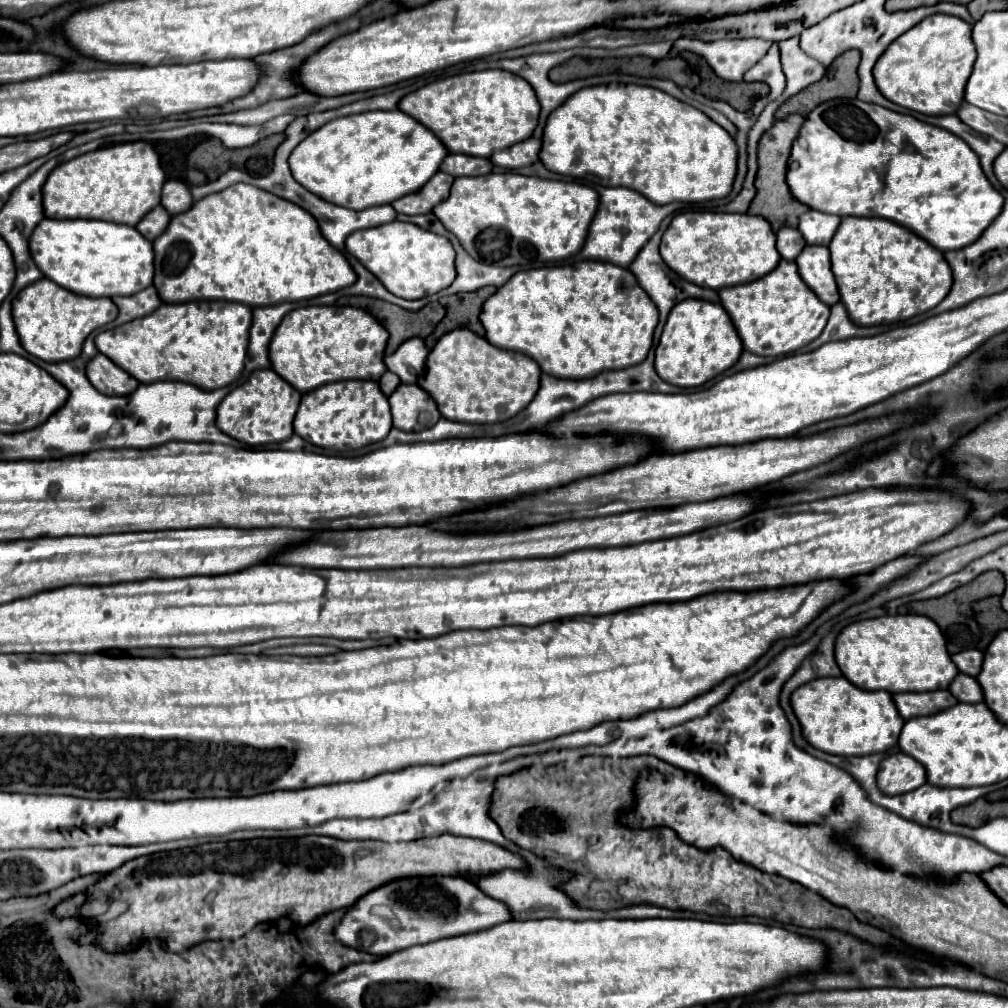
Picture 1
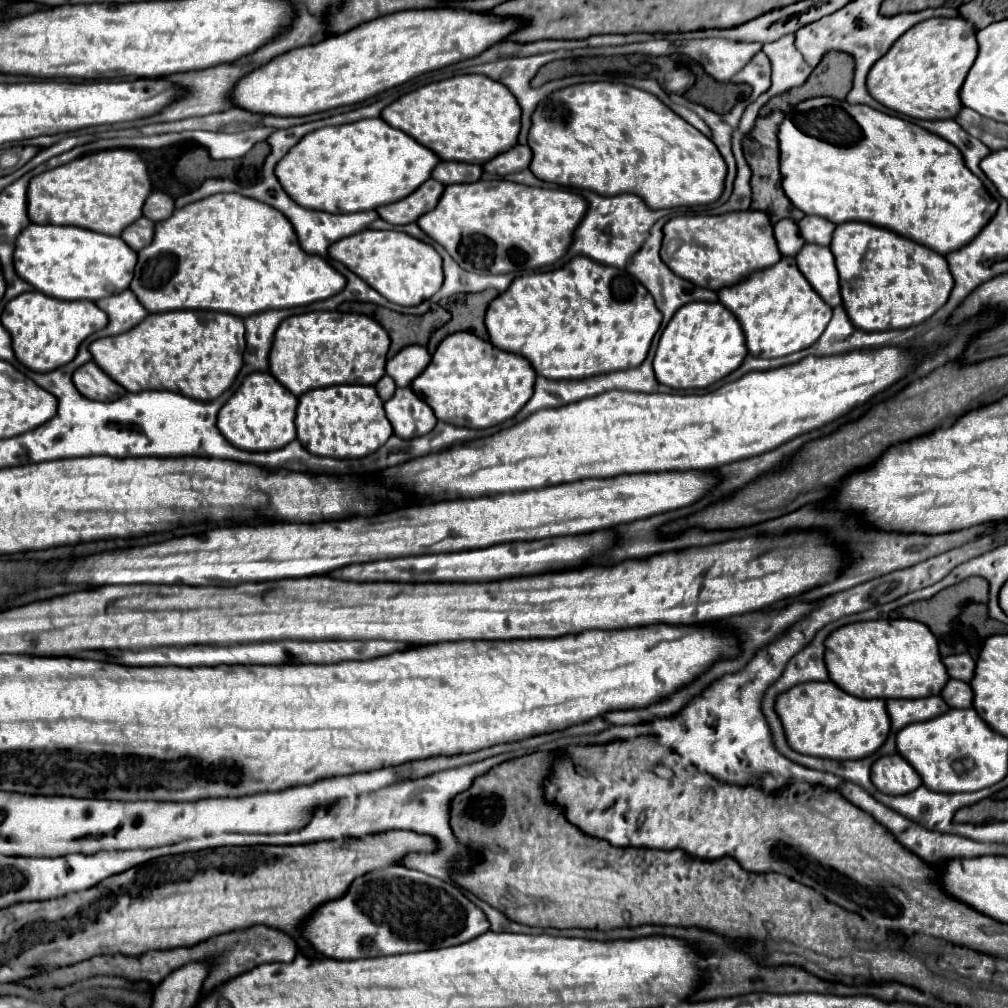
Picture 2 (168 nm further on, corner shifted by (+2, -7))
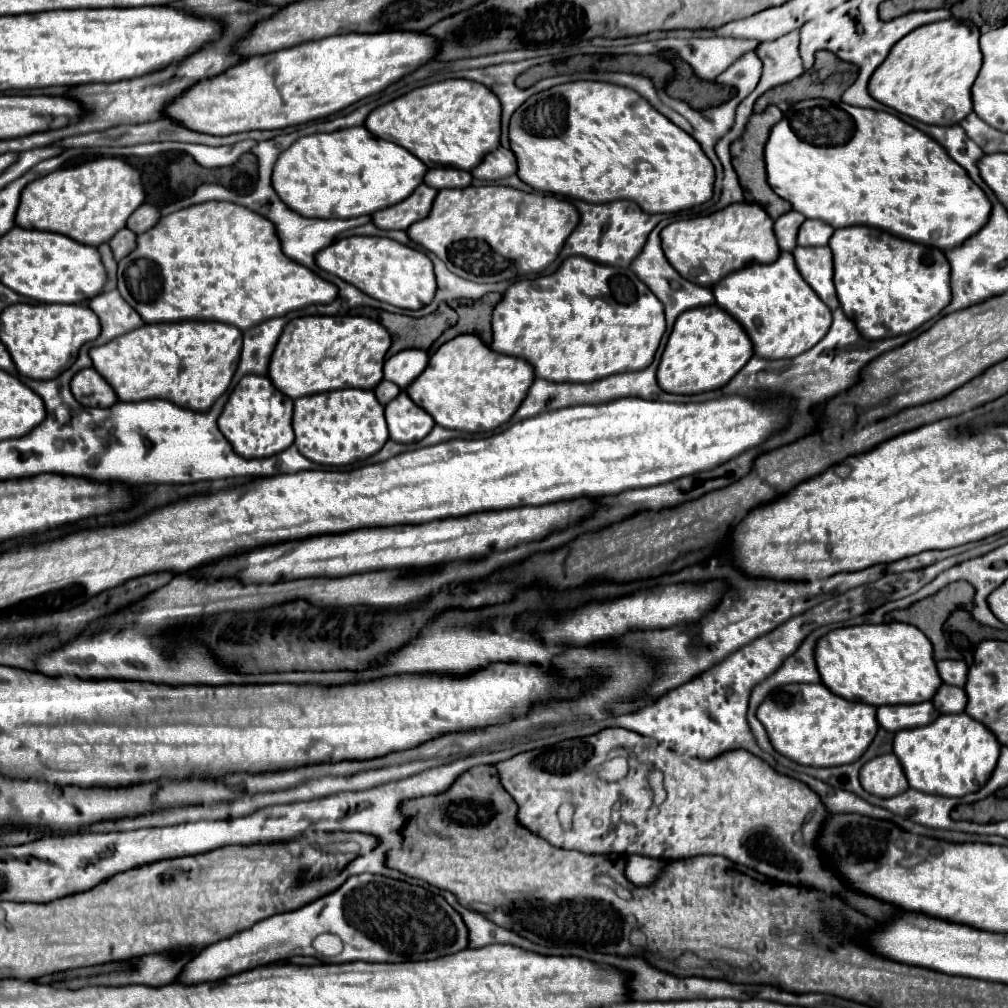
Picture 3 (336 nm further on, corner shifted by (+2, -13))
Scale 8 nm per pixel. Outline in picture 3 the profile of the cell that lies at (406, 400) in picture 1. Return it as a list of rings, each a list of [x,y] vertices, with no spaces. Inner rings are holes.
[[[400,392],[386,406],[386,422],[390,430],[390,440],[400,444],[412,444],[428,436],[434,428],[434,418],[416,406],[406,392]]]

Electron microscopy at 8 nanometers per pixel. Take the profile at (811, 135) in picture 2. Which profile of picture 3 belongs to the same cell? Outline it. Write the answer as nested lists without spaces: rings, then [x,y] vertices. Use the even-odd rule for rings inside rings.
[[[822,98],[802,100],[790,110],[792,112],[770,132],[764,152],[766,172],[772,190],[806,218],[822,220],[834,228],[854,224],[872,226],[944,252],[972,238],[990,220],[992,206],[982,188],[968,178],[966,170],[962,170],[934,138],[900,118],[870,108],[832,104]]]

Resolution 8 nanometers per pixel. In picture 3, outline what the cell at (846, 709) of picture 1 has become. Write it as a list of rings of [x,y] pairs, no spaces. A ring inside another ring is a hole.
[[[788,684],[774,690],[758,708],[758,720],[764,724],[774,750],[802,766],[838,766],[856,762],[872,744],[878,732],[876,708],[870,704],[850,702],[830,692],[824,684]]]

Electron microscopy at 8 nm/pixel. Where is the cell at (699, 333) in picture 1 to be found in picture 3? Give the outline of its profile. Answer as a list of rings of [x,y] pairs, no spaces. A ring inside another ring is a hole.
[[[700,306],[678,316],[658,364],[658,386],[672,394],[698,394],[728,384],[750,360],[752,346],[742,326],[720,306]]]

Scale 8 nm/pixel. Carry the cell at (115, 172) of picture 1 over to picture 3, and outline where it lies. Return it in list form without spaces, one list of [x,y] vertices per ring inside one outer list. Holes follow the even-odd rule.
[[[96,158],[80,166],[60,168],[30,182],[16,212],[16,226],[64,234],[76,242],[100,246],[122,230],[130,214],[144,202],[140,172],[122,158]]]

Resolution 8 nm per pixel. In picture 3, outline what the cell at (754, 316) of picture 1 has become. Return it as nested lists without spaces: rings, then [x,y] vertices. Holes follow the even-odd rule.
[[[782,252],[776,262],[766,266],[748,266],[718,282],[712,288],[716,304],[734,316],[752,340],[754,354],[764,360],[794,358],[816,346],[832,324],[830,308],[800,276],[792,254]]]

